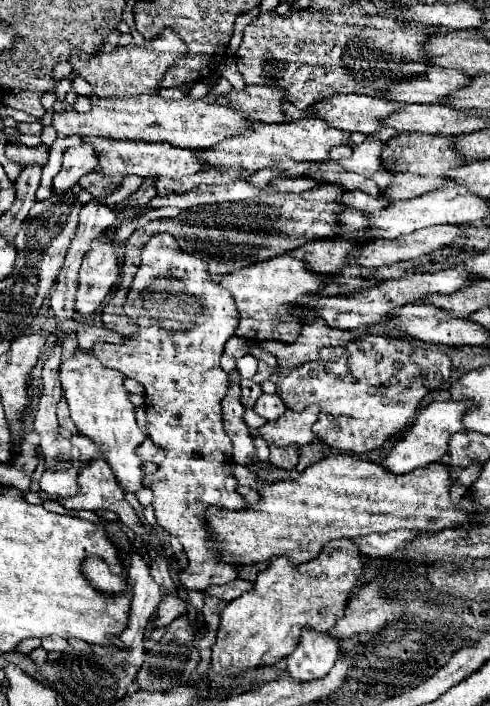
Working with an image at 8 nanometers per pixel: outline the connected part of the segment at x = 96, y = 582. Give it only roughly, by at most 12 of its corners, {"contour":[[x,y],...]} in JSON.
{"contour":[[101,558],[83,564],[85,576],[105,594],[121,590],[121,576],[113,576]]}

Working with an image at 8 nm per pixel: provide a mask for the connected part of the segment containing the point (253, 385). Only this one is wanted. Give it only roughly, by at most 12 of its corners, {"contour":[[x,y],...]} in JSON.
{"contour":[[241,380],[241,402],[253,408],[263,394],[261,386],[253,380]]}

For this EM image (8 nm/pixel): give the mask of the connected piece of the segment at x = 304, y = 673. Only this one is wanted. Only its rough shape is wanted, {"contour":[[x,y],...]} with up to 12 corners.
{"contour":[[309,626],[287,660],[295,680],[325,676],[339,658],[339,640]]}

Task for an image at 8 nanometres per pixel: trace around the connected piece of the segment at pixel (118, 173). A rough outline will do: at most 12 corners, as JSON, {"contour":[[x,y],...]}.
{"contour":[[83,138],[99,172],[79,180],[95,198],[127,174],[183,178],[211,170],[201,150]]}

